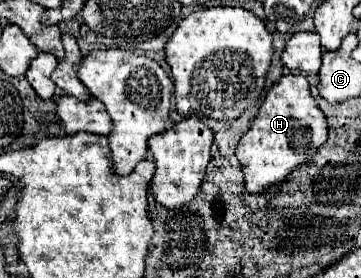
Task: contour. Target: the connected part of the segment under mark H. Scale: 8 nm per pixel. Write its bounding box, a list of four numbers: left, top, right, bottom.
[236,74,328,194]

